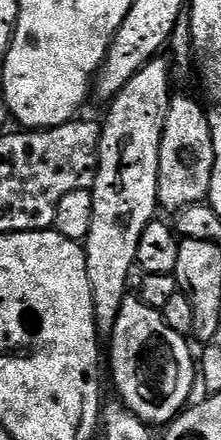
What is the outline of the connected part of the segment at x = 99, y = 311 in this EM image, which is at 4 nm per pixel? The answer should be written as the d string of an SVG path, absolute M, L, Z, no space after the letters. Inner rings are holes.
M155 56L143 64L124 84L120 93L115 94L109 103L110 111L106 114L106 122L101 123L102 135L98 149L98 171L94 181L92 204L92 228L84 240L86 267L88 268L88 284L92 284L92 304L98 325L98 333L109 336L114 330L116 316L120 316L120 308L128 296L126 285L130 282L130 269L136 266L136 244L140 244L140 232L148 223L155 221L159 213L158 204L158 169L160 168L160 140L164 136L164 120L166 106L170 103L170 70L172 66L162 56Z

